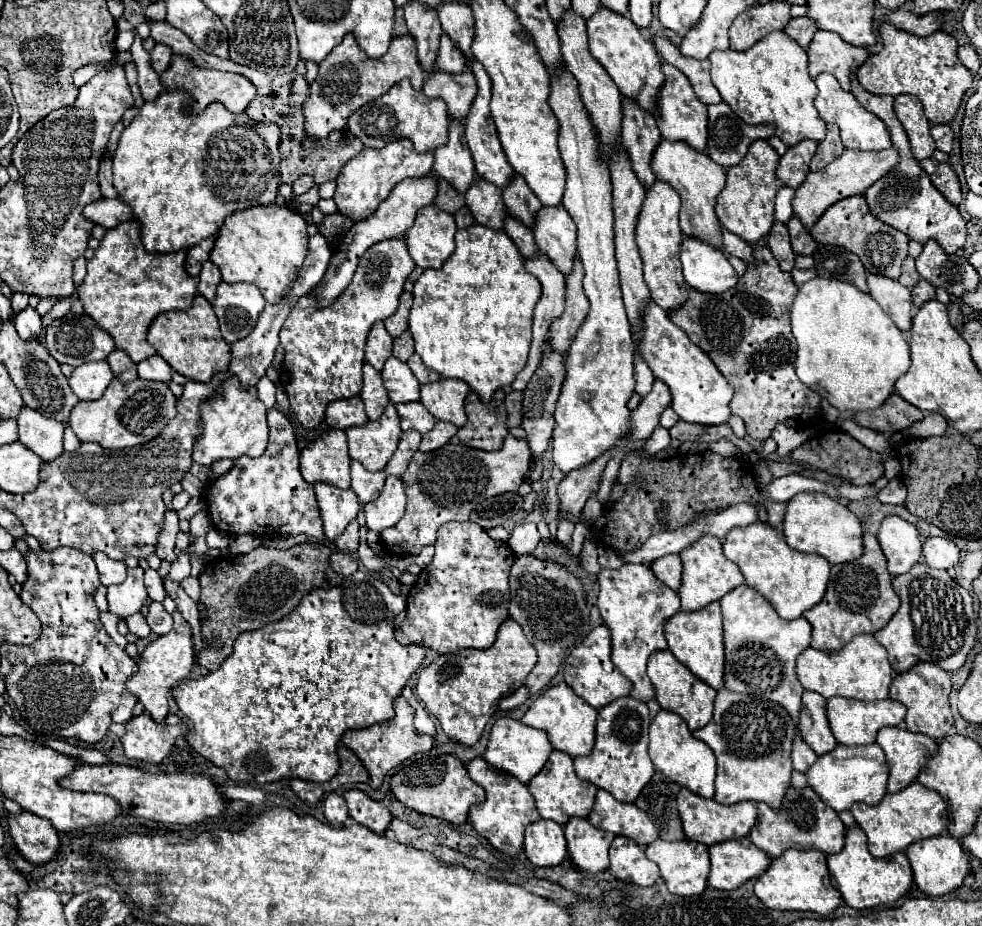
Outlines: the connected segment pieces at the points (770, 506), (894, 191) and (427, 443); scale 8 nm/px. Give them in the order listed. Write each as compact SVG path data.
M766 502L764 508L768 510L768 524L772 524L772 526L782 524L784 514L786 514L786 504L784 502Z
M852 76L852 94L858 98L858 102L872 114L876 114L888 128L890 132L890 140L892 146L898 150L900 154L900 162L894 166L894 170L890 170L888 174L884 174L878 182L874 182L866 192L864 198L868 202L870 212L882 220L884 224L890 224L892 228L908 234L912 240L924 244L926 240L936 240L942 250L946 254L954 254L958 248L962 248L966 244L966 222L960 216L958 208L954 204L950 204L938 190L936 186L930 182L928 174L922 170L922 166L918 164L918 160L912 156L910 152L910 142L908 136L902 128L902 124L898 122L896 114L894 114L894 98L890 96L876 96L866 92L858 82L856 76Z
M436 422L436 426L426 432L422 436L422 442L420 442L420 450L422 452L432 452L432 450L438 450L442 448L444 444L450 442L450 438L458 432L458 428L450 422Z

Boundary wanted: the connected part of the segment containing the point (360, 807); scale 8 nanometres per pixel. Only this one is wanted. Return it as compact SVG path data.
M348 790L344 794L344 800L348 804L348 814L362 826L370 828L376 834L384 834L384 830L388 828L392 814L388 812L388 808L382 802L370 800L364 792L360 790Z

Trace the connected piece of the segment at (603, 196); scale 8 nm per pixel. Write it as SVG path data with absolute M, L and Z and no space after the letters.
M568 70L562 72L560 78L552 78L548 102L560 124L558 146L568 172L562 204L578 228L578 256L586 270L584 292L590 300L590 314L578 330L576 340L572 342L572 348L564 360L568 372L554 412L554 464L560 472L568 474L570 470L582 468L604 456L628 436L632 422L627 403L634 394L632 358L636 346L630 334L630 322L626 318L614 258L610 170L600 160L600 142L596 130L592 128L592 122L584 110L574 76L570 76Z

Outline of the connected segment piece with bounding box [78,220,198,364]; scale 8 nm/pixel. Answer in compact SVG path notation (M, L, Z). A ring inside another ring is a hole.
M130 220L106 230L94 258L88 260L88 274L78 288L84 312L124 350L132 362L142 362L156 354L148 344L150 322L166 310L188 310L196 296L196 278L184 270L186 250L174 254L150 254L140 242L140 224Z

